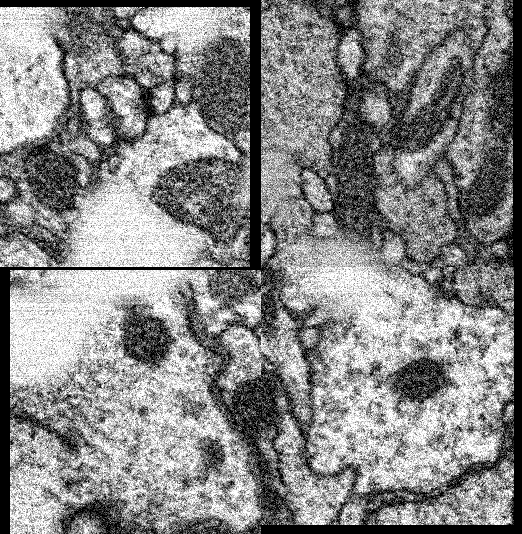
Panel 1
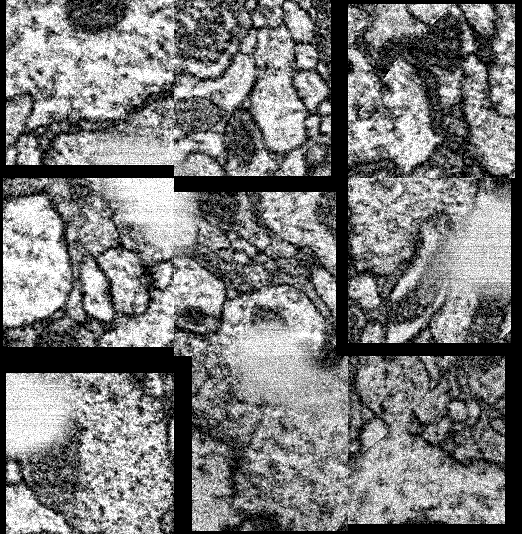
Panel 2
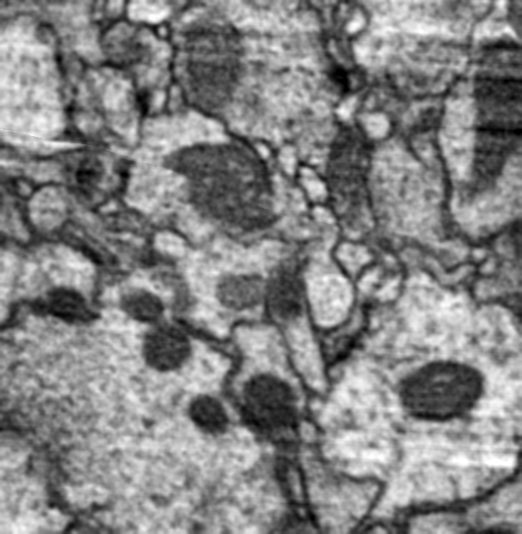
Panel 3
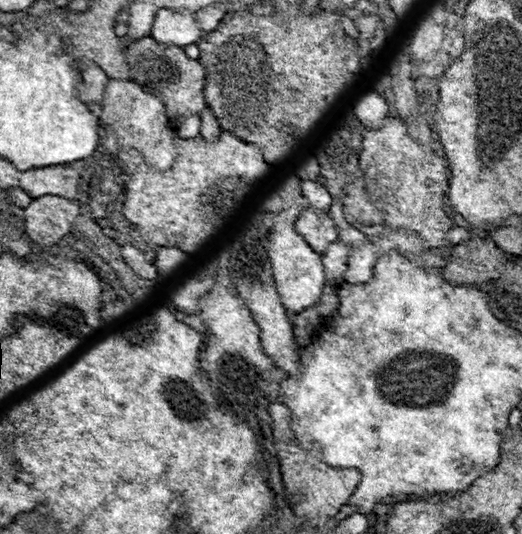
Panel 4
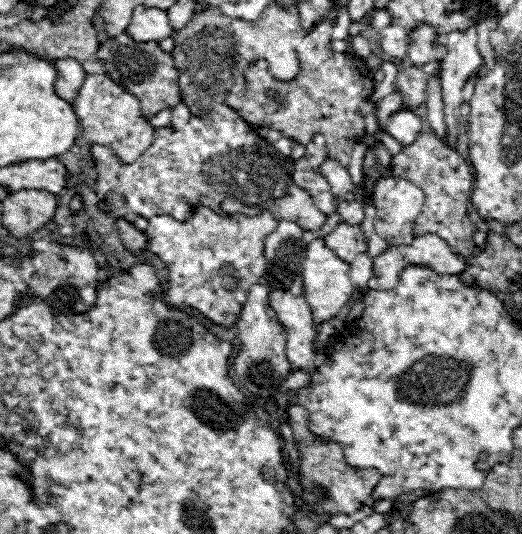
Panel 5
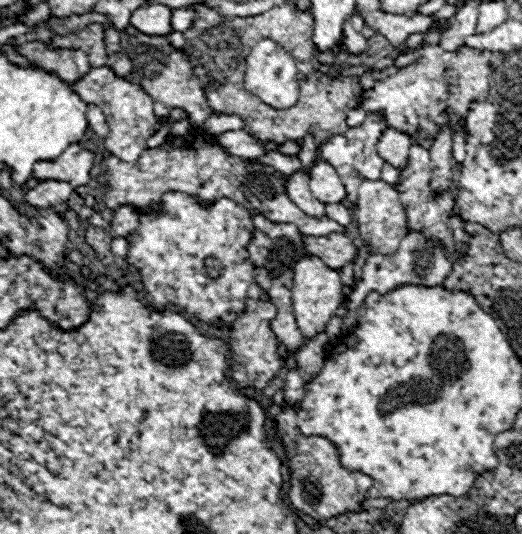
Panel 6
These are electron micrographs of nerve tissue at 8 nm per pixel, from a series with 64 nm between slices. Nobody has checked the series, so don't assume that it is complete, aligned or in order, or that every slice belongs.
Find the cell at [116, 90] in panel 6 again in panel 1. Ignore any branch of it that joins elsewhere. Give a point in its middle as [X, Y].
[130, 101]

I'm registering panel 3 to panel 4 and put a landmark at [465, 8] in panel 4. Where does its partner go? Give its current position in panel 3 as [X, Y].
[472, 28]

